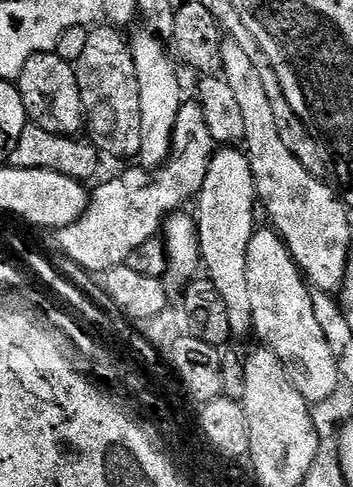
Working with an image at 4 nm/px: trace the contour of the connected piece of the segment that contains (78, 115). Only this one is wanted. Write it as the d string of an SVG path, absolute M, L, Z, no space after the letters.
M55 51L38 52L22 66L18 77L22 106L26 106L28 119L35 127L50 130L50 134L79 137L85 127L85 116L76 70L56 55Z

